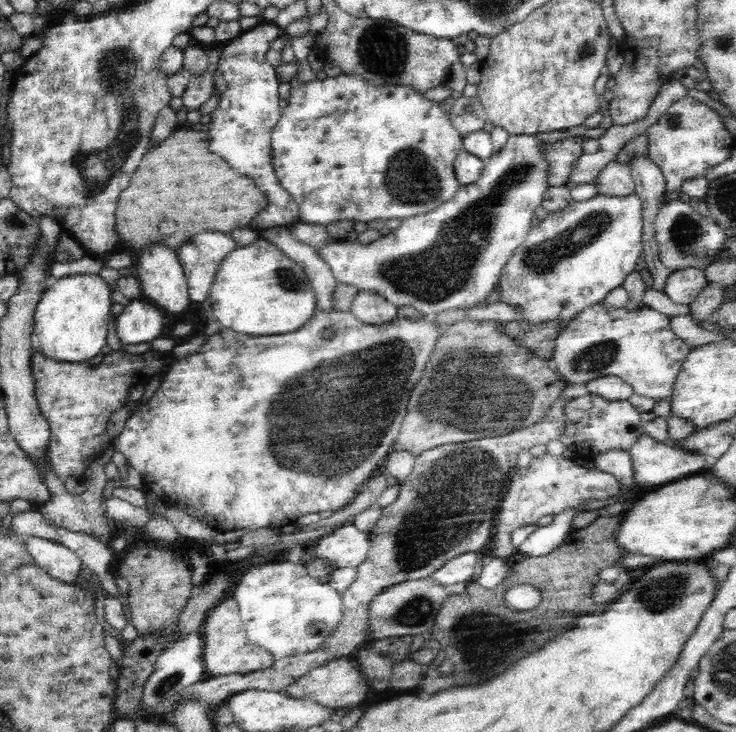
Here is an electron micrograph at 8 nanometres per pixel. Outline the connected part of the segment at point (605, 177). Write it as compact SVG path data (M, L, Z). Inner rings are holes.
M618 161L609 162L593 182L598 195L626 197L636 192L630 167Z

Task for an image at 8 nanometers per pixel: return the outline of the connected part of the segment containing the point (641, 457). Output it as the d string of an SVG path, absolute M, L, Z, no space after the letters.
M646 433L642 434L630 448L631 461L633 464L634 480L636 488L642 486L662 486L666 482L672 482L688 476L688 474L696 474L698 470L704 470L704 466L709 463L707 456L701 452L688 452L678 446L664 444L663 442L656 442L651 436Z

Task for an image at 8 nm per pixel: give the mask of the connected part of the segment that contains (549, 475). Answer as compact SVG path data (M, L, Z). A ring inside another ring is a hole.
M546 452L541 457L532 457L532 464L528 468L522 468L518 474L518 480L510 486L508 492L503 492L502 502L499 502L500 512L495 514L496 532L494 532L495 557L506 560L517 548L512 546L512 534L514 530L524 526L538 525L542 516L556 516L566 509L576 509L586 500L606 500L620 493L620 481L613 474L608 474L597 468L582 466L578 458L566 458L551 455Z

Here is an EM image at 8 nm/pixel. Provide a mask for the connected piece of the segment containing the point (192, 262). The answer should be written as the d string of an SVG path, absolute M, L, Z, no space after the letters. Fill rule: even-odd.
M204 232L174 250L186 275L191 302L206 300L222 259L235 246L230 234Z

